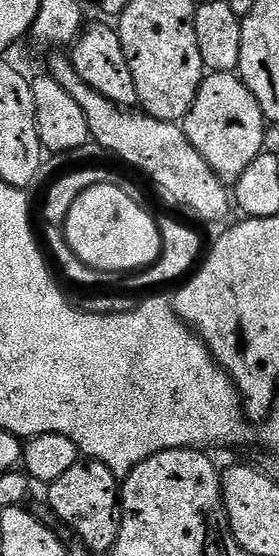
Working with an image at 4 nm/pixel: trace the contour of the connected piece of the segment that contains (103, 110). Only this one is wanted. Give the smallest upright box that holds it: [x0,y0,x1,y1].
[50,52,230,222]

